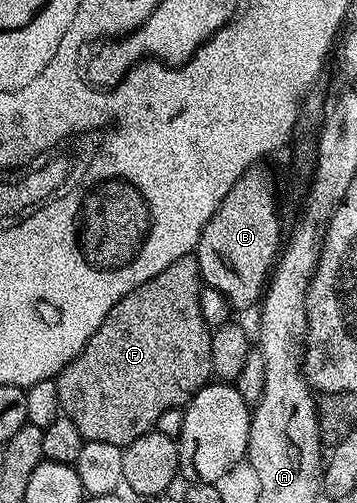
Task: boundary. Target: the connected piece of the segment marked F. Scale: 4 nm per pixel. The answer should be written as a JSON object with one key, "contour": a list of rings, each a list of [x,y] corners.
{"contour":[[[192,254],[177,258],[177,262],[173,262],[173,266],[165,266],[165,270],[161,270],[161,274],[149,278],[149,282],[145,282],[141,286],[134,288],[129,294],[125,294],[125,298],[121,298],[121,302],[117,302],[113,306],[113,310],[109,310],[109,314],[105,314],[105,322],[101,322],[101,326],[97,326],[97,330],[89,338],[89,342],[85,342],[85,346],[81,351],[59,371],[58,376],[54,377],[62,415],[70,418],[73,426],[77,426],[77,430],[81,430],[84,441],[107,442],[124,449],[129,442],[133,442],[133,438],[152,431],[157,418],[161,418],[161,414],[165,414],[165,410],[183,408],[209,383],[213,376],[210,366],[212,329],[202,320],[201,308],[198,306],[200,289],[201,277],[198,255]]]}

